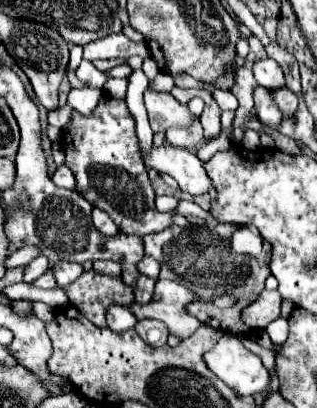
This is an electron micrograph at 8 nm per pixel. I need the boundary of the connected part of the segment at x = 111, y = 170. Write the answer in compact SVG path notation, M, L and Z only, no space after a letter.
M104 95L90 115L72 111L72 117L62 127L62 151L66 153L64 165L72 169L76 177L76 191L92 205L106 211L122 233L144 237L148 233L162 231L172 225L174 215L194 215L207 221L212 215L202 211L194 201L178 201L178 207L170 213L160 213L154 207L154 191L138 155L136 121L128 111L124 99L112 99Z

